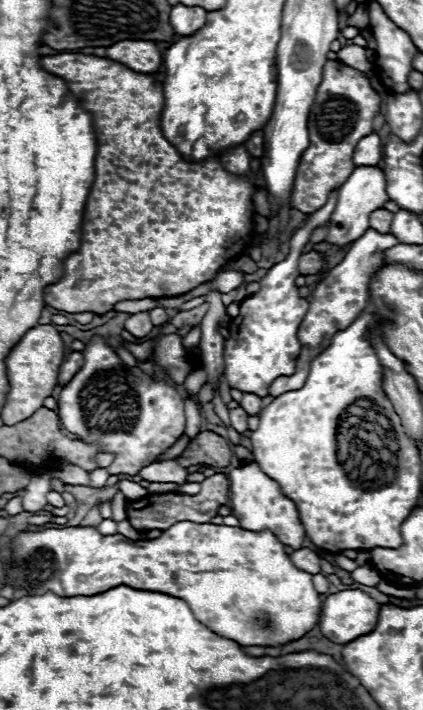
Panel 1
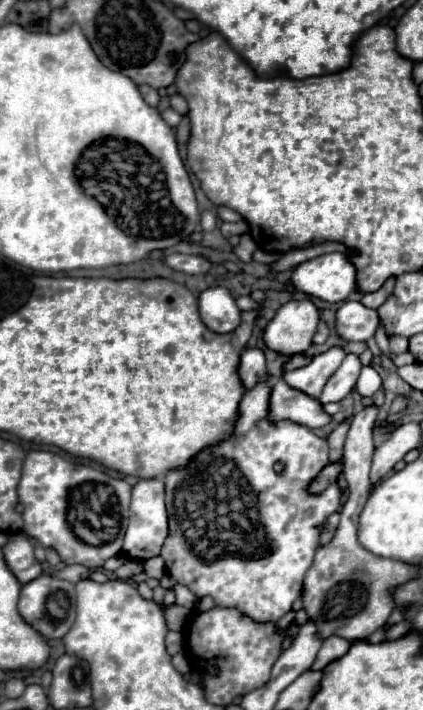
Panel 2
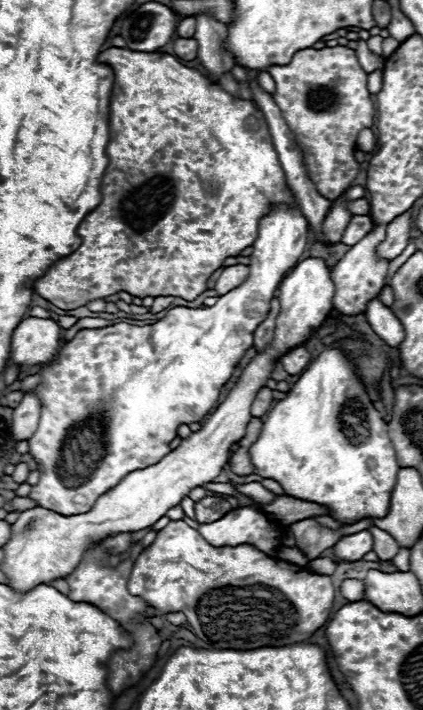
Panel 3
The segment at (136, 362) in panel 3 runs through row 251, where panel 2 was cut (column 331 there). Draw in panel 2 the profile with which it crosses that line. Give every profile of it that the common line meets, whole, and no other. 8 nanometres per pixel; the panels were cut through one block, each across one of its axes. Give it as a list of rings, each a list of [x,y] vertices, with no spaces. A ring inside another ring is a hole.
[[[334,252],[296,266],[290,280],[296,290],[308,296],[324,302],[344,302],[356,286],[356,270],[346,254]]]

